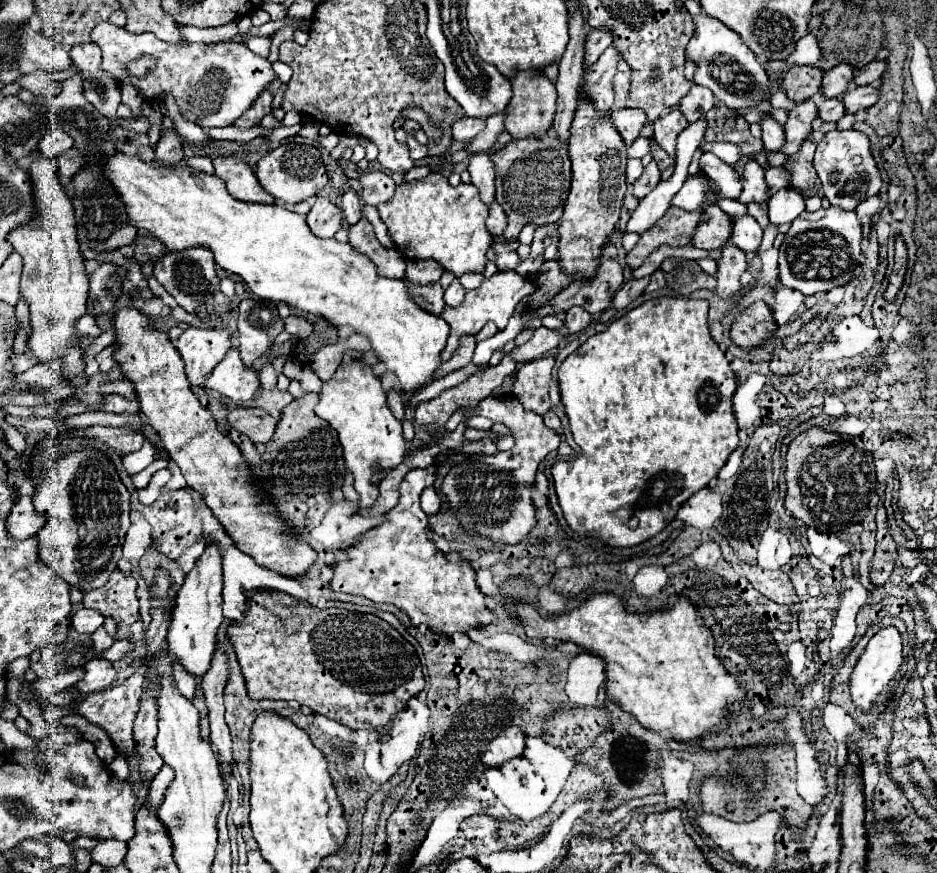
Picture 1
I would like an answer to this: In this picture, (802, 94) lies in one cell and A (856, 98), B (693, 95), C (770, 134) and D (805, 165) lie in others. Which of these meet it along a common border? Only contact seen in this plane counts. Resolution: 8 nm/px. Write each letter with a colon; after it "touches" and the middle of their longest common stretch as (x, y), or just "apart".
A: apart
B: apart
C: apart
D: apart

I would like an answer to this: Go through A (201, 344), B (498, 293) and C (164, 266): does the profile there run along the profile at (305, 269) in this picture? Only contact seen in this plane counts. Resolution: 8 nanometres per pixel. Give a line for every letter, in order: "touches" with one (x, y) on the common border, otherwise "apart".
A: apart
B: touches (447, 336)
C: touches (197, 246)

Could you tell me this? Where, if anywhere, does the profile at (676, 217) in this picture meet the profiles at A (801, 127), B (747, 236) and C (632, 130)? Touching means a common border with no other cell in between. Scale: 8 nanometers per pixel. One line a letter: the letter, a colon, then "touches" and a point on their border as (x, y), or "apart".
A: apart
B: apart
C: apart

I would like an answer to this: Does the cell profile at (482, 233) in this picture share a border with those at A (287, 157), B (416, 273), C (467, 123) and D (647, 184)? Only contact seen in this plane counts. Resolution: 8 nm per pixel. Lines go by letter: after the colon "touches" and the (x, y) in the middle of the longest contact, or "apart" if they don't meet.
A: apart
B: touches (428, 258)
C: apart
D: apart

